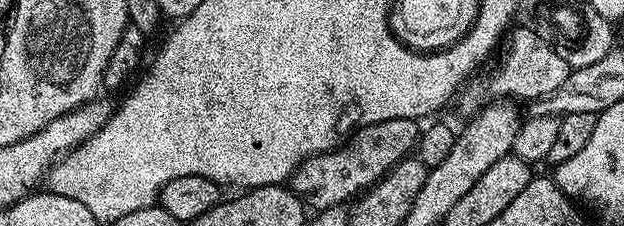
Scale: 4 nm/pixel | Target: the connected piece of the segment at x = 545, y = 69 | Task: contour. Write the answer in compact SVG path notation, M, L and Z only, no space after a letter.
M524 25L510 32L509 43L505 49L499 69L495 70L487 81L487 89L495 99L540 100L550 96L565 83L571 64L559 53L553 51L551 43L538 36Z

